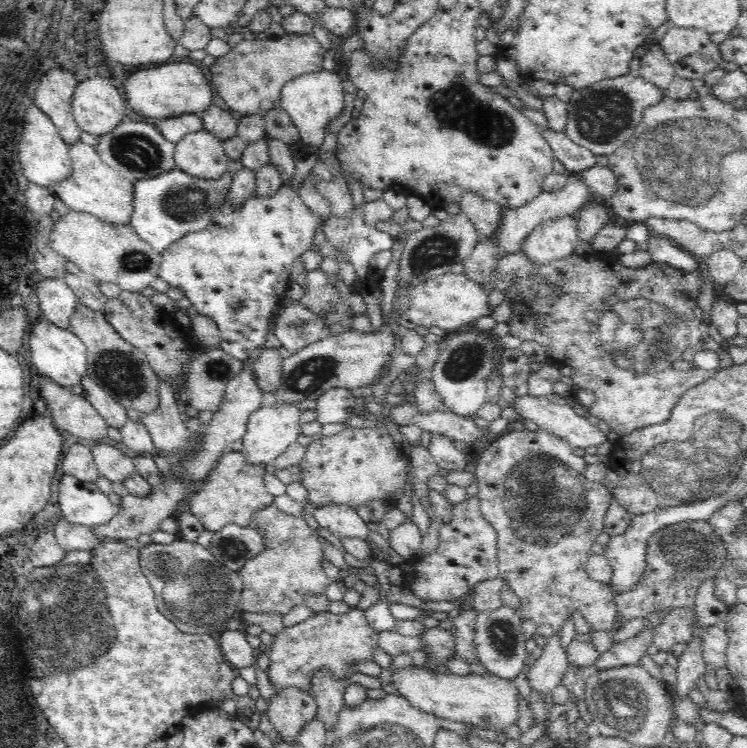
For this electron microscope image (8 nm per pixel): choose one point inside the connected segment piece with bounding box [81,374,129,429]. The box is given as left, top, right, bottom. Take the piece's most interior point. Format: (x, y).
(113, 412)

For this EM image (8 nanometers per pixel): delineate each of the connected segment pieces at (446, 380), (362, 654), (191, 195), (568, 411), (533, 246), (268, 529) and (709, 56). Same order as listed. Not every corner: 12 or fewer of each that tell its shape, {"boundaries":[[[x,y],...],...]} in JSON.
{"boundaries":[[[448,336],[430,379],[446,410],[472,418],[499,365],[498,337]],[[365,611],[315,613],[267,652],[276,692],[311,694],[322,668],[347,680],[372,661]],[[178,167],[133,186],[129,225],[162,253],[210,226],[233,176]],[[516,396],[531,420],[576,448],[600,446],[595,420],[572,409],[568,396]],[[577,216],[542,221],[520,247],[533,264],[572,256]],[[274,503],[237,573],[240,611],[286,616],[325,594],[322,543]],[[674,26],[659,45],[675,76],[702,78],[723,61],[702,29]]]}

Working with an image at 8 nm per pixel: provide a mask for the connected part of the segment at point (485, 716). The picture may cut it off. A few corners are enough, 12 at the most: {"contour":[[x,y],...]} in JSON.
{"contour":[[416,665],[391,683],[414,708],[501,732],[518,688],[496,675]]}

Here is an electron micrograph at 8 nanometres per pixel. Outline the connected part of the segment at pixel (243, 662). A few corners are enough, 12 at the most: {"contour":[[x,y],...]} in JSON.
{"contour":[[245,628],[217,634],[225,660],[237,672],[254,666]]}

